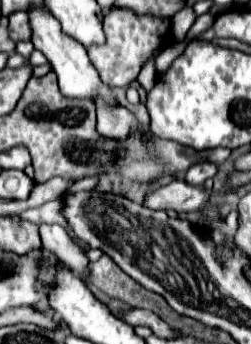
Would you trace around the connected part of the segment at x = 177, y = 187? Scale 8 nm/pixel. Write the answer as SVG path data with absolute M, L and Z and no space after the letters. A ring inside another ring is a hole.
M172 180L166 186L160 186L156 190L148 190L144 204L150 210L176 210L176 212L194 212L198 210L206 200L210 198L210 192L198 190L196 186L190 186L180 180Z

